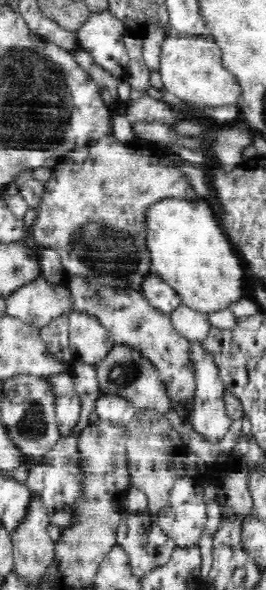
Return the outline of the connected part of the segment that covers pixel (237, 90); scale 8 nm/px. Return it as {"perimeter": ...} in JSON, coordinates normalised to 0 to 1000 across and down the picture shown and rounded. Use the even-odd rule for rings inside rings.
{"perimeter":[[[793,58],[624,66],[598,125],[628,154],[752,183],[883,178],[906,164],[910,149],[887,129],[838,112],[823,76]]]}

